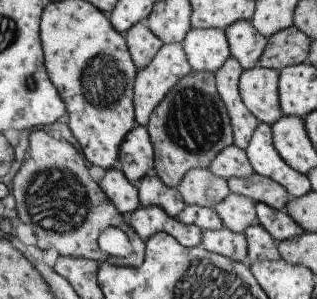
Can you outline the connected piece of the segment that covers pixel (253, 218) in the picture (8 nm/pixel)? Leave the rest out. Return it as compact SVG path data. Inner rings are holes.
M230 192L213 209L220 216L224 226L238 233L244 233L248 226L259 223L255 202L234 192Z

